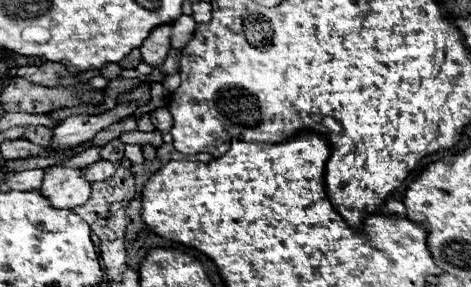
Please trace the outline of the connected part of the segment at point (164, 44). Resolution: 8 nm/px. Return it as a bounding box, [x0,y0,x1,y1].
[141,24,173,66]

